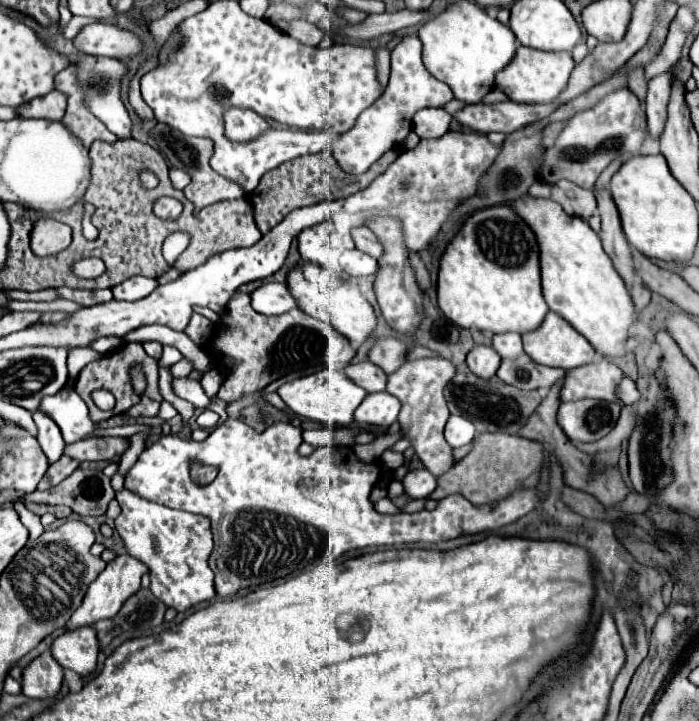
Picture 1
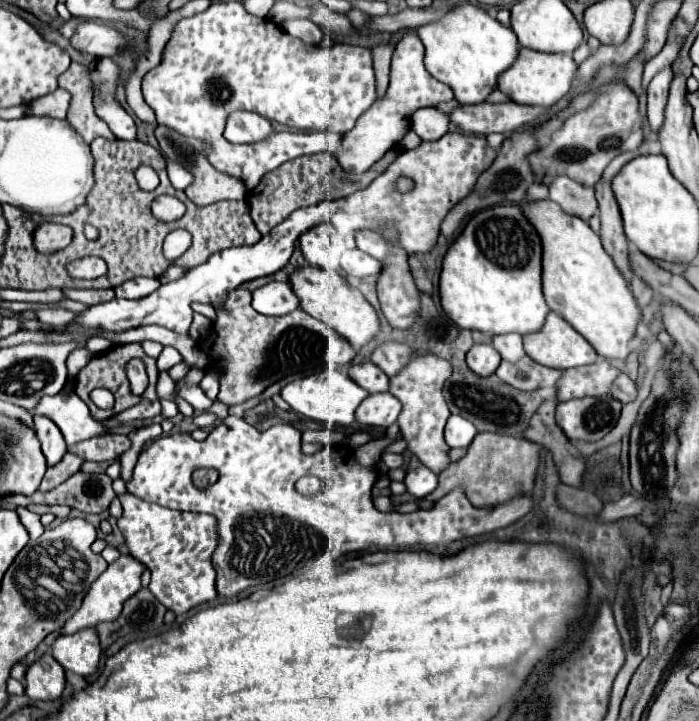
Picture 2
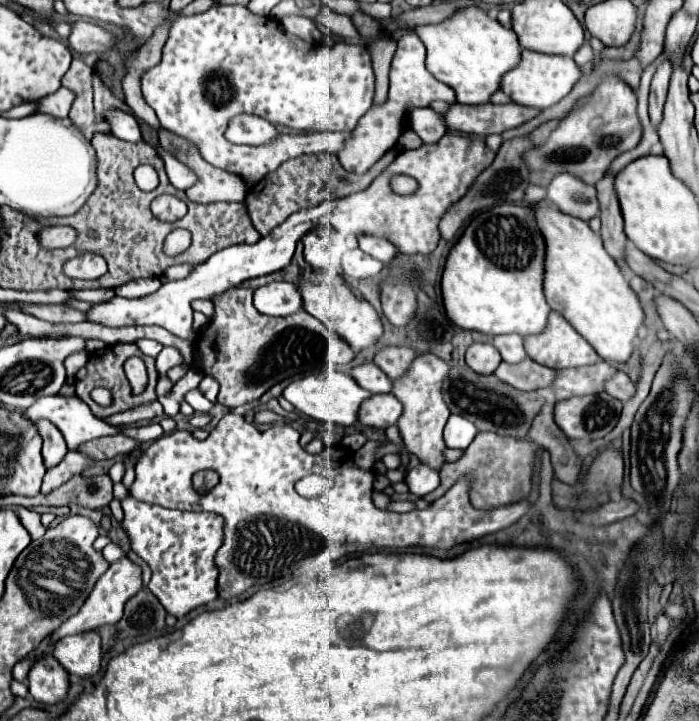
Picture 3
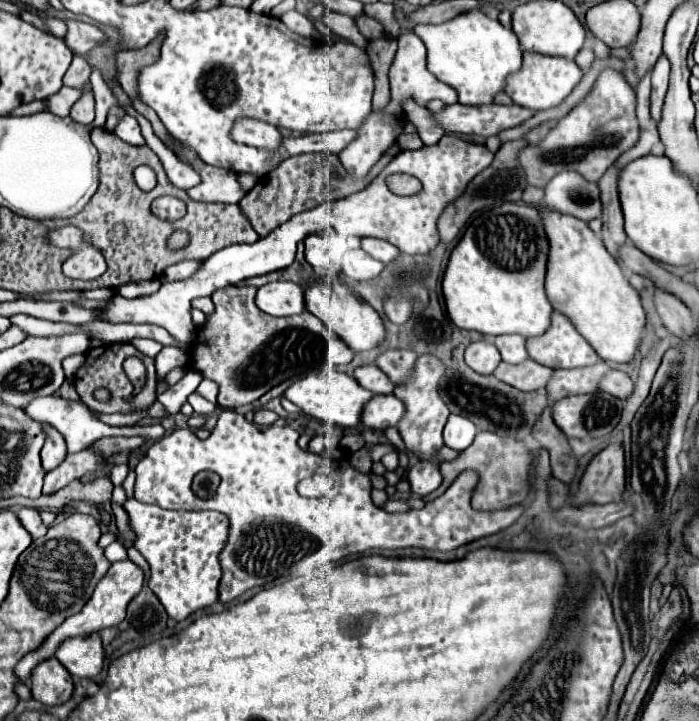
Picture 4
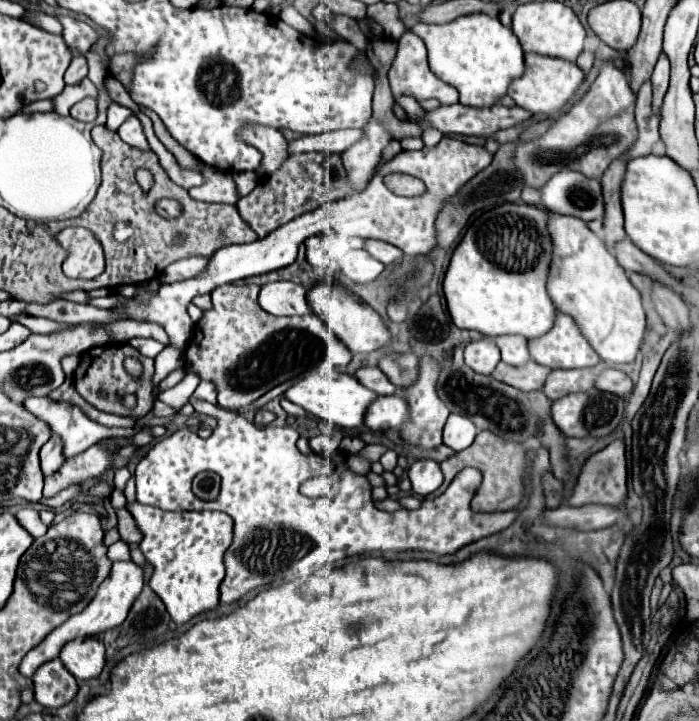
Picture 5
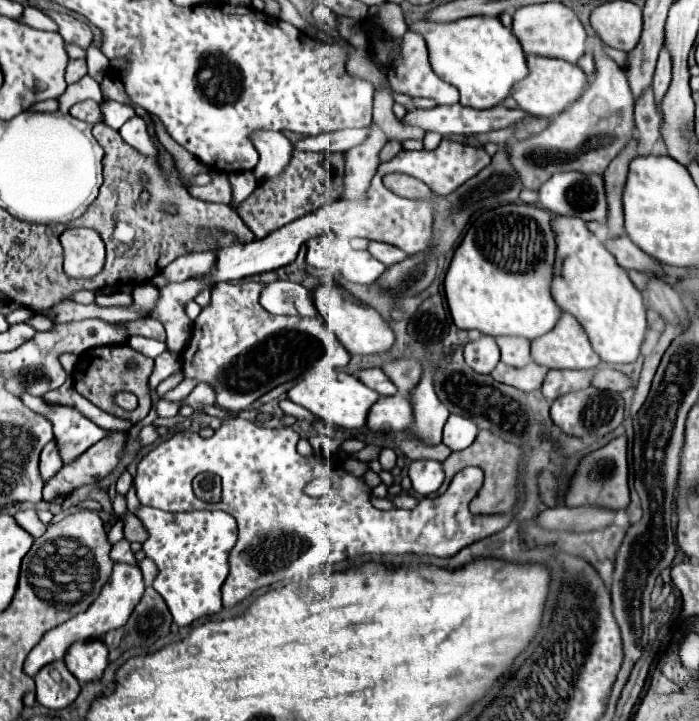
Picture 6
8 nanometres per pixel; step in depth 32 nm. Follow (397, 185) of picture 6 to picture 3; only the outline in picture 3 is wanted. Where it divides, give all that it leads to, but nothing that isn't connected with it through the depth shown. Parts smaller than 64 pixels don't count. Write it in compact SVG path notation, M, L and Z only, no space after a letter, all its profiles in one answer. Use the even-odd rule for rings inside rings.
M396 176L392 180L392 188L398 192L398 194L412 194L418 186L416 186L416 180L410 178L410 176Z

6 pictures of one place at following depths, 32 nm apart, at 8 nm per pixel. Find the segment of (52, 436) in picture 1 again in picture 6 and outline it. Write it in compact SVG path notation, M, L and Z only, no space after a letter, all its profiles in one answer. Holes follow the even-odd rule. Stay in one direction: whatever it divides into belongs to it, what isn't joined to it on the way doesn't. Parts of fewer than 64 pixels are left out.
M50 440L40 454L40 474L42 480L50 480L58 470L62 468L62 460L60 460L60 452L58 452L58 444L56 440Z

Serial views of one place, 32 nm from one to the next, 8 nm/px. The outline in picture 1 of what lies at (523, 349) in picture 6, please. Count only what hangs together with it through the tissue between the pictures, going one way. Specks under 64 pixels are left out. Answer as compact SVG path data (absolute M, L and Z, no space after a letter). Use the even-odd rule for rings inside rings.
M504 332L504 334L494 334L492 346L502 358L516 358L522 354L522 338L516 332Z

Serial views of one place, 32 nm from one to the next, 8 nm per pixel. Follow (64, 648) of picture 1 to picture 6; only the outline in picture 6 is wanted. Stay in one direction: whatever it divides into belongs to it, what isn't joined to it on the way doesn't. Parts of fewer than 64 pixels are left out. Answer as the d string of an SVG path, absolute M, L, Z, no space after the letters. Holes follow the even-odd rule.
M102 640L76 642L72 644L72 648L68 648L64 664L78 678L80 684L98 680L108 666L108 648Z

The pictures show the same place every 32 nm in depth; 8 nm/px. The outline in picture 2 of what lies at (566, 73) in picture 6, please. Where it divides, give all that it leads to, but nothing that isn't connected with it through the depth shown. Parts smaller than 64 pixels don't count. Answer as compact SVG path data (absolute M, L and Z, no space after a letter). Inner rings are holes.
M520 48L514 66L500 74L498 90L502 90L516 104L554 106L568 92L574 72L576 72L576 62L572 60L572 56L564 52L548 54L548 52L536 52L530 48Z

